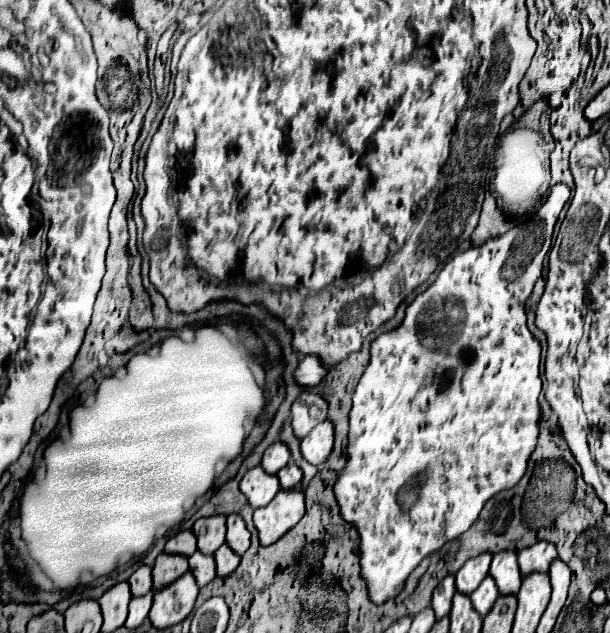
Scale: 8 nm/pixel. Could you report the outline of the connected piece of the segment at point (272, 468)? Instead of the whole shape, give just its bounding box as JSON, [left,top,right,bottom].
[261,442,291,474]

